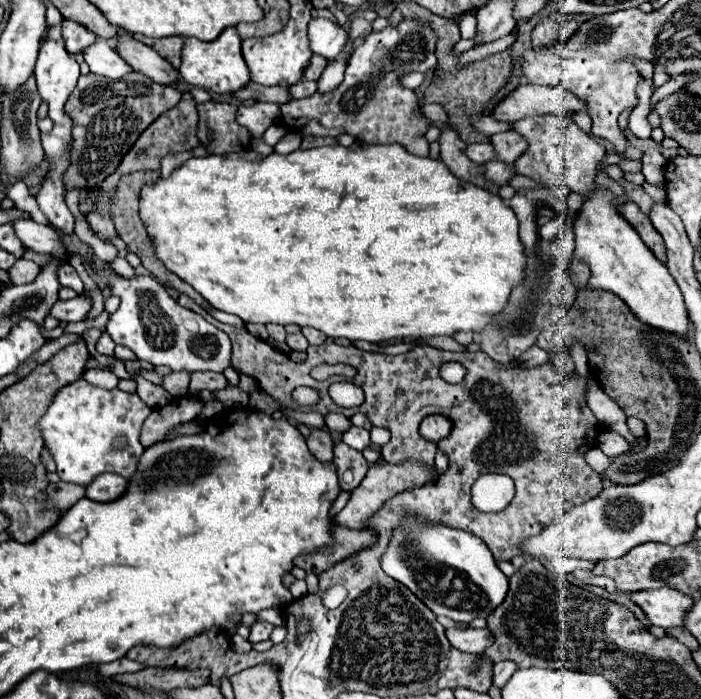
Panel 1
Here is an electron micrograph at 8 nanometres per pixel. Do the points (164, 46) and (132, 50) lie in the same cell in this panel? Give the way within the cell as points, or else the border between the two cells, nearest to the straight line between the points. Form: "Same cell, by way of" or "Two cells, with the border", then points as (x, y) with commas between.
Two cells, with the border (134, 34), (138, 41), (154, 49), (156, 53), (164, 57), (177, 70)

